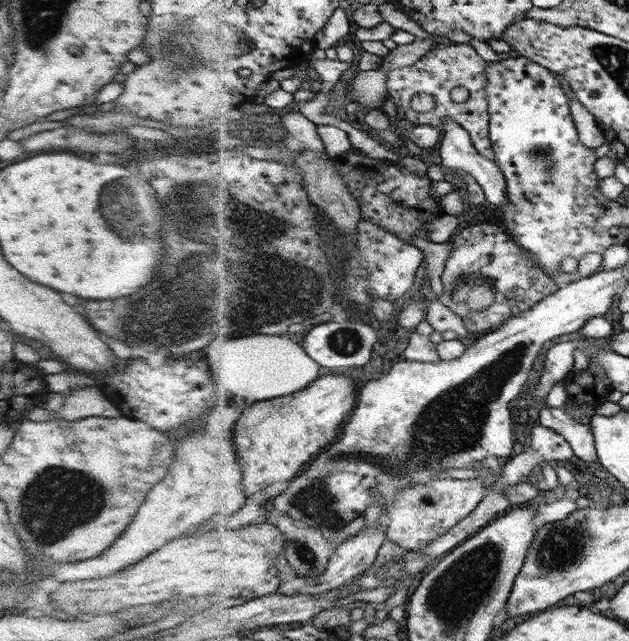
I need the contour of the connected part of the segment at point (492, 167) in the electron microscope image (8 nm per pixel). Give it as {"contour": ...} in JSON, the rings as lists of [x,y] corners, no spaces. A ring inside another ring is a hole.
{"contour":[[[458,121],[445,122],[439,154],[446,167],[464,170],[476,179],[485,192],[486,202],[499,207],[505,205],[506,181],[502,170],[493,160],[488,160],[476,150],[468,131]]]}

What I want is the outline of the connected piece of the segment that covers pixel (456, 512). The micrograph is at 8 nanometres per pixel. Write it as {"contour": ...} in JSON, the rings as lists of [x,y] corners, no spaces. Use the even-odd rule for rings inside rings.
{"contour":[[[438,479],[404,488],[387,508],[388,517],[392,521],[388,527],[387,538],[408,551],[420,551],[458,527],[485,495],[486,487],[477,479]]]}

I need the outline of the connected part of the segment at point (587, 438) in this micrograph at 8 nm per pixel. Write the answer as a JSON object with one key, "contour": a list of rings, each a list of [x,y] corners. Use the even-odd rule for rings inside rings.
{"contour":[[[544,405],[539,412],[543,428],[554,429],[570,443],[573,456],[586,462],[599,462],[594,435],[589,424],[578,422],[564,409]]]}

